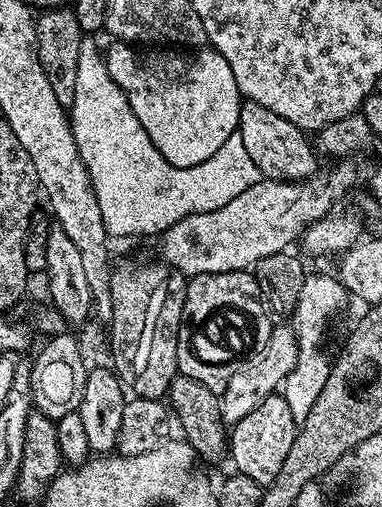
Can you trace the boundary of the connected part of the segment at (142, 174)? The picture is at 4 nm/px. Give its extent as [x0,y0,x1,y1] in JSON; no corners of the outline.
[71,38,263,237]

